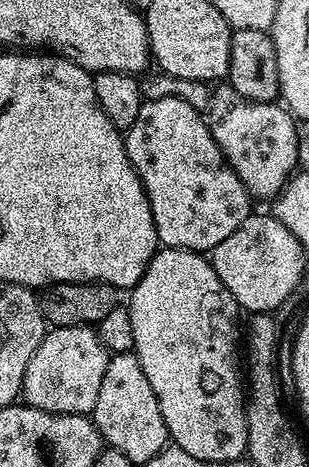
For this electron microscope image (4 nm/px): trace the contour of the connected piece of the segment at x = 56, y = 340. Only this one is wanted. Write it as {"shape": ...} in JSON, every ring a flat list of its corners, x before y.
{"shape":[[83,324,45,331,34,358,30,358,30,366,26,366,23,403,50,414,88,416,94,410,94,402,98,402,98,389,102,387,109,359,110,353,95,327]]}

